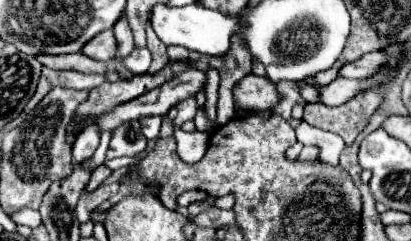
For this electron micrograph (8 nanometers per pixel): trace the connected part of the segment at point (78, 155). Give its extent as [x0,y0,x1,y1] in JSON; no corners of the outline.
[73,125,101,161]

